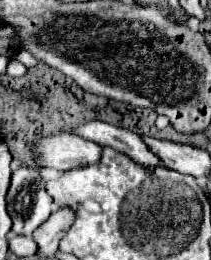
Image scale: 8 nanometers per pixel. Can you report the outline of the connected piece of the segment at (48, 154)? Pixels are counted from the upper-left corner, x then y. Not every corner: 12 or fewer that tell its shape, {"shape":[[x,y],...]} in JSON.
{"shape":[[77,134],[39,140],[39,166],[55,170],[97,164],[103,146]]}

